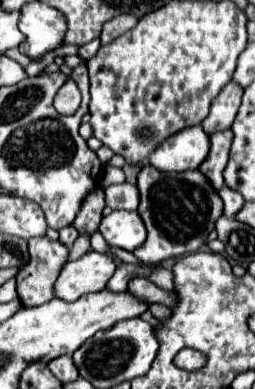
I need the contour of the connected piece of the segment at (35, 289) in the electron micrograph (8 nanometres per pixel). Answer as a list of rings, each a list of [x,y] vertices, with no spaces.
[[[36,236],[28,240],[30,264],[16,274],[18,296],[24,306],[40,306],[54,298],[54,282],[66,264],[68,248],[48,236]]]

